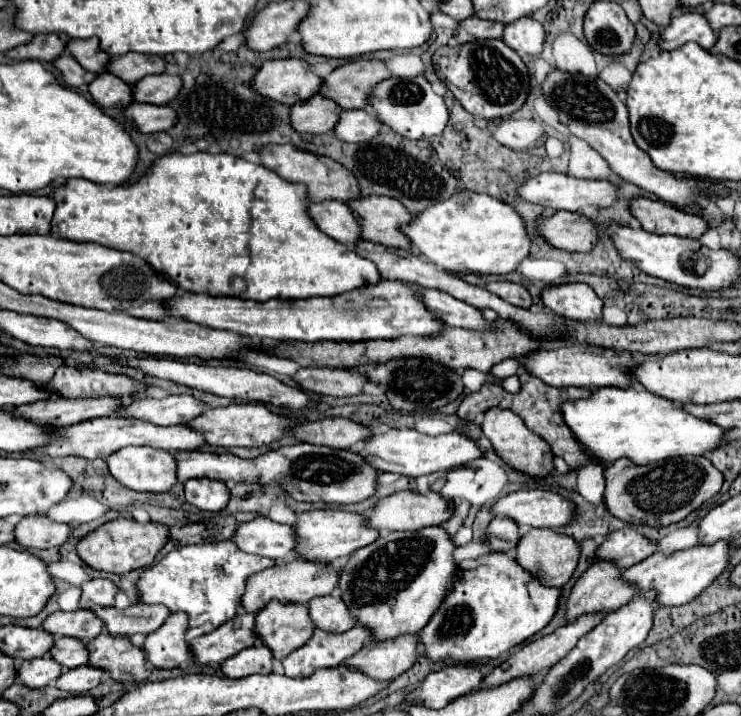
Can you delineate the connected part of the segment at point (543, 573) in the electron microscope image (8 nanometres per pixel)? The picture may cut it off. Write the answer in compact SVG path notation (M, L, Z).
M530 529L520 537L514 557L518 565L532 573L544 587L562 587L572 577L578 563L578 555L580 555L578 543L572 537L560 535L550 529Z

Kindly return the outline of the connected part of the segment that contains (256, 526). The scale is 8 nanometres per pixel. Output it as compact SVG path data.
M256 517L240 523L232 541L244 553L256 553L270 559L284 557L292 545L296 545L296 541L292 541L290 525L274 523L268 517Z

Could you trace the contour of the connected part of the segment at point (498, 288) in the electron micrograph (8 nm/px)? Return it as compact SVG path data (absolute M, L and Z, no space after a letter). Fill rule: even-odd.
M496 281L496 283L488 283L486 289L494 295L498 295L500 299L516 305L516 307L524 307L528 309L532 303L532 297L528 293L526 287L518 285L518 283L510 283L510 281Z

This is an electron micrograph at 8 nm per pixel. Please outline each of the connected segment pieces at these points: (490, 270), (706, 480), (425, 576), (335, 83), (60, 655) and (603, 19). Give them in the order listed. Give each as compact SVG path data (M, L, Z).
M462 191L450 199L432 205L426 213L404 225L414 249L438 267L458 275L506 275L516 271L518 263L530 255L532 235L526 231L520 213L490 195Z
M678 457L652 465L632 465L632 461L614 461L604 471L604 503L608 511L630 525L668 527L686 519L704 501L714 497L722 487L722 473L706 457Z
M442 527L384 531L374 543L352 553L350 561L338 571L342 601L356 617L358 625L372 633L374 641L420 633L452 585L456 573L452 551L450 535Z
M358 59L334 69L322 83L320 95L334 99L342 109L368 107L372 89L390 77L384 61Z
M58 637L52 645L52 649L48 651L52 659L56 659L60 665L64 665L66 669L74 669L80 667L84 663L88 663L88 653L84 653L84 641L76 641L76 639L68 639L68 637Z
M596 1L584 17L586 41L602 55L624 55L632 49L636 27L612 1Z

